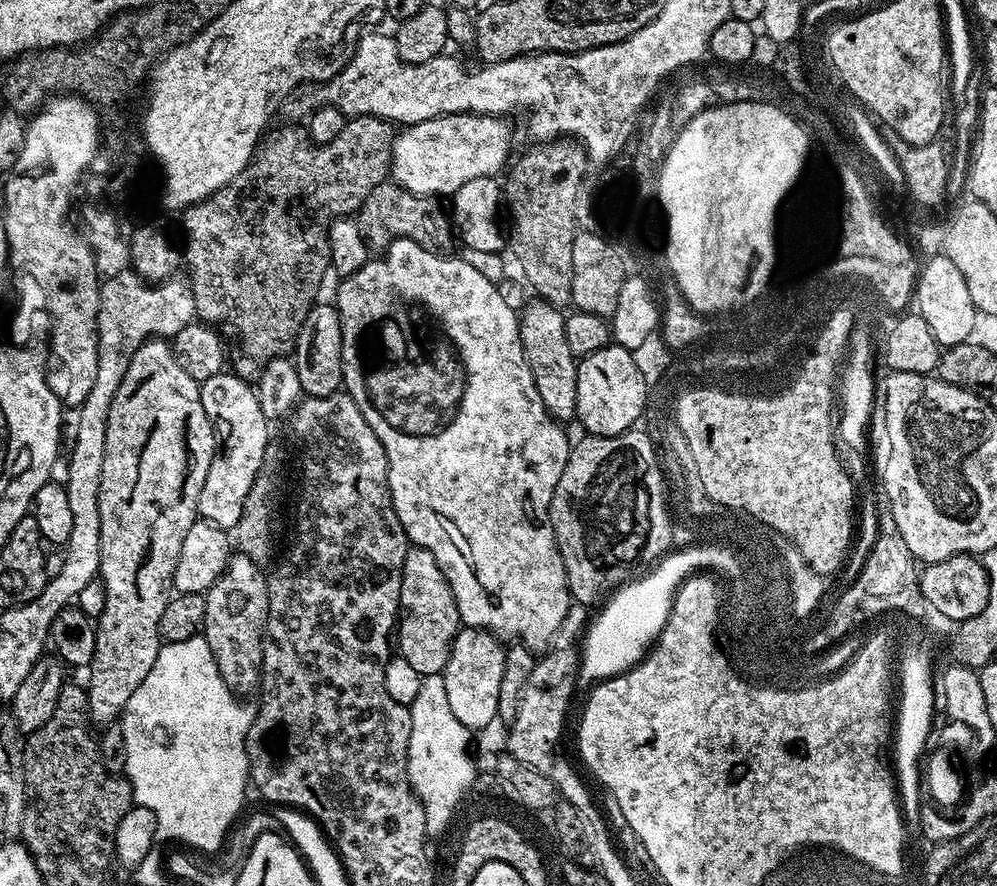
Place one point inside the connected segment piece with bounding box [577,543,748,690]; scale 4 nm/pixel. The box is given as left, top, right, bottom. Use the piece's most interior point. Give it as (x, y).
(631, 620)

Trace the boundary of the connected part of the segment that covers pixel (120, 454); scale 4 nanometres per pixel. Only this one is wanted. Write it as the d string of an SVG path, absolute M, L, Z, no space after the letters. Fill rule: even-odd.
M167 339L147 340L133 355L126 376L110 403L106 422L105 458L98 498L101 515L98 576L104 585L105 608L95 621L94 658L88 667L90 676L86 683L89 719L98 726L111 725L123 715L126 702L154 666L162 643L162 610L166 610L173 591L183 542L192 524L198 520L200 491L218 451L218 432L206 410L202 410L200 384L190 376L170 345Z

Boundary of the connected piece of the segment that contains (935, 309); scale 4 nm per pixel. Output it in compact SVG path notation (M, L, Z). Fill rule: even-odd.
M944 255L929 256L923 263L924 269L919 269L915 281L915 311L926 322L926 326L930 326L930 334L934 334L934 338L945 349L967 341L977 311L970 298L970 290L966 290L966 278L962 278L958 266L954 266L954 262Z

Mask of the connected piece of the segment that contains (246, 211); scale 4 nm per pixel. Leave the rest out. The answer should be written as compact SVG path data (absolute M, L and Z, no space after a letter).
M353 116L347 121L345 128L332 142L314 144L308 132L303 127L284 128L269 135L256 149L252 161L244 167L242 174L238 174L226 186L222 186L212 196L206 197L200 204L183 209L184 236L188 241L182 246L182 260L188 264L187 279L190 281L194 302L196 303L196 316L206 325L221 326L229 324L234 335L240 339L240 348L252 360L267 362L276 357L283 357L293 351L300 334L300 327L308 312L317 303L316 291L324 280L324 275L330 272L328 253L326 251L326 233L333 220L351 217L358 213L363 206L364 199L380 183L387 181L390 176L390 161L392 158L392 143L394 128L387 120L379 120L376 116Z

